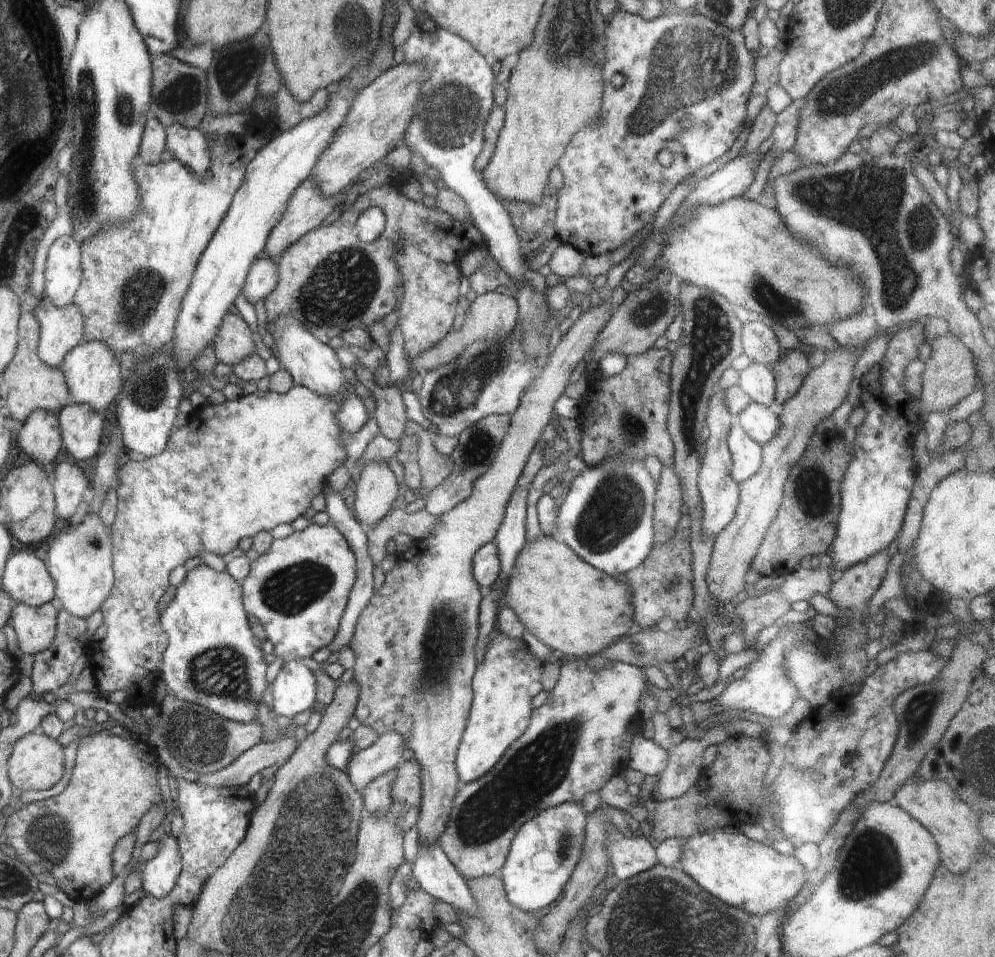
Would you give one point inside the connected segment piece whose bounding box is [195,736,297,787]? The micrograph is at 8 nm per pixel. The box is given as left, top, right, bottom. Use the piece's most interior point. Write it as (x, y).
(265, 754)

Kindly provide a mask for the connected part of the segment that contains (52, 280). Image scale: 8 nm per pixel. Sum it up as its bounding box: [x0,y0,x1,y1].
[43,236,83,308]

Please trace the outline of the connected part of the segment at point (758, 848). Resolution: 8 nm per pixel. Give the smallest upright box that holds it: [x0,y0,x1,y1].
[680,831,812,917]

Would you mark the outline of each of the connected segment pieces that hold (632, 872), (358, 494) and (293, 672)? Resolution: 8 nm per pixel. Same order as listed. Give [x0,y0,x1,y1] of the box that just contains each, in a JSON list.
[[608,833,657,881],[351,460,401,529],[272,659,316,719]]

